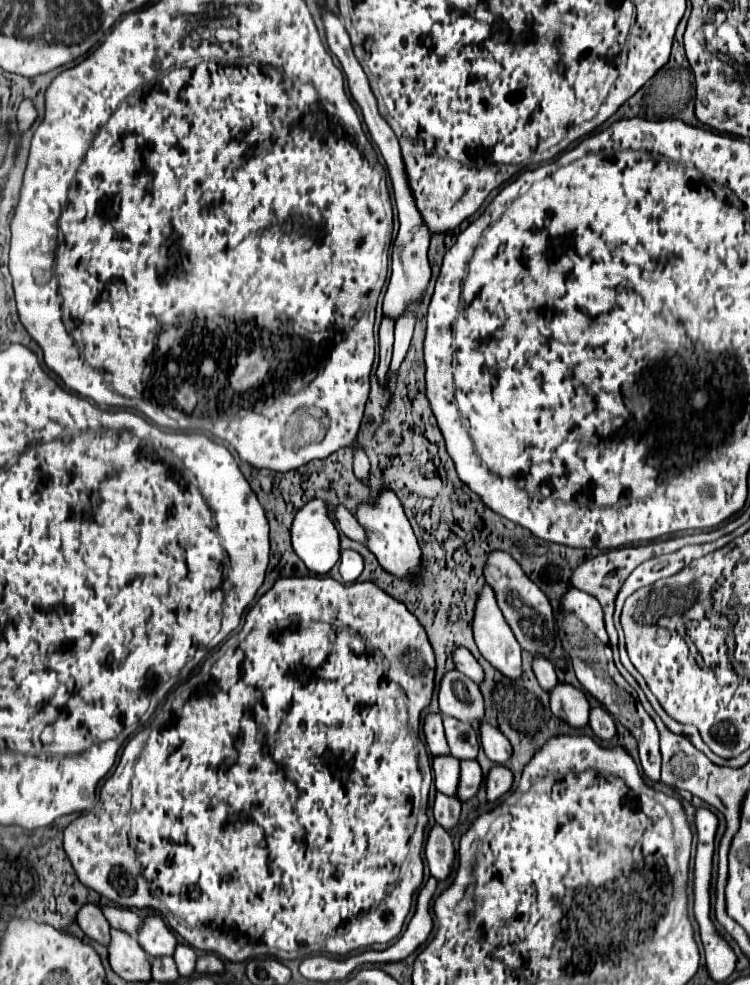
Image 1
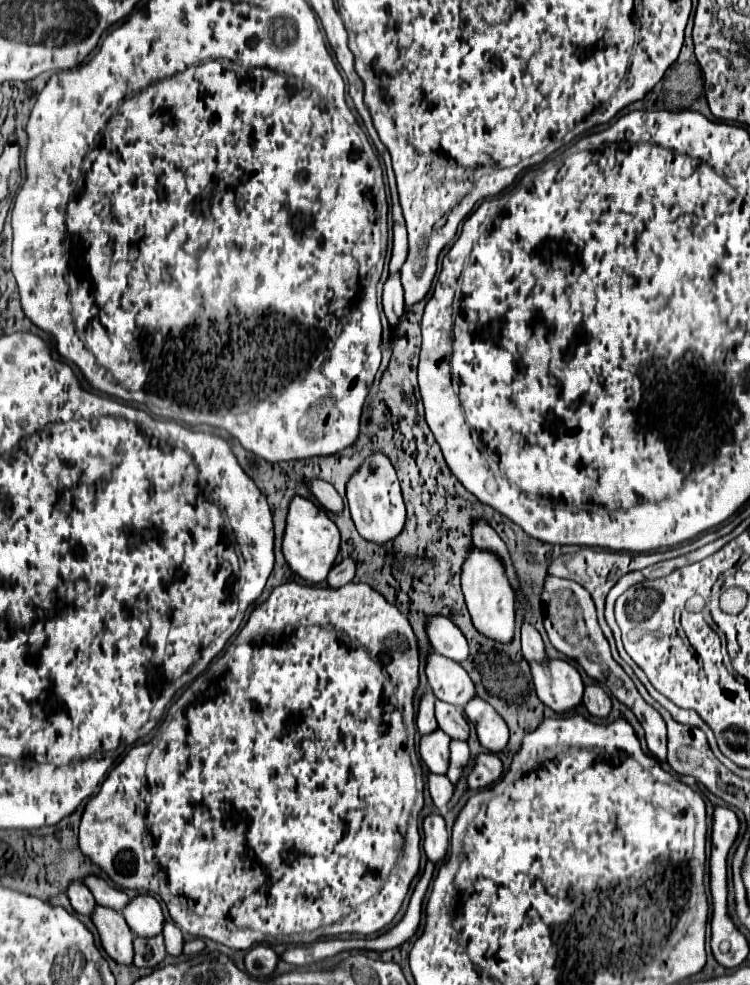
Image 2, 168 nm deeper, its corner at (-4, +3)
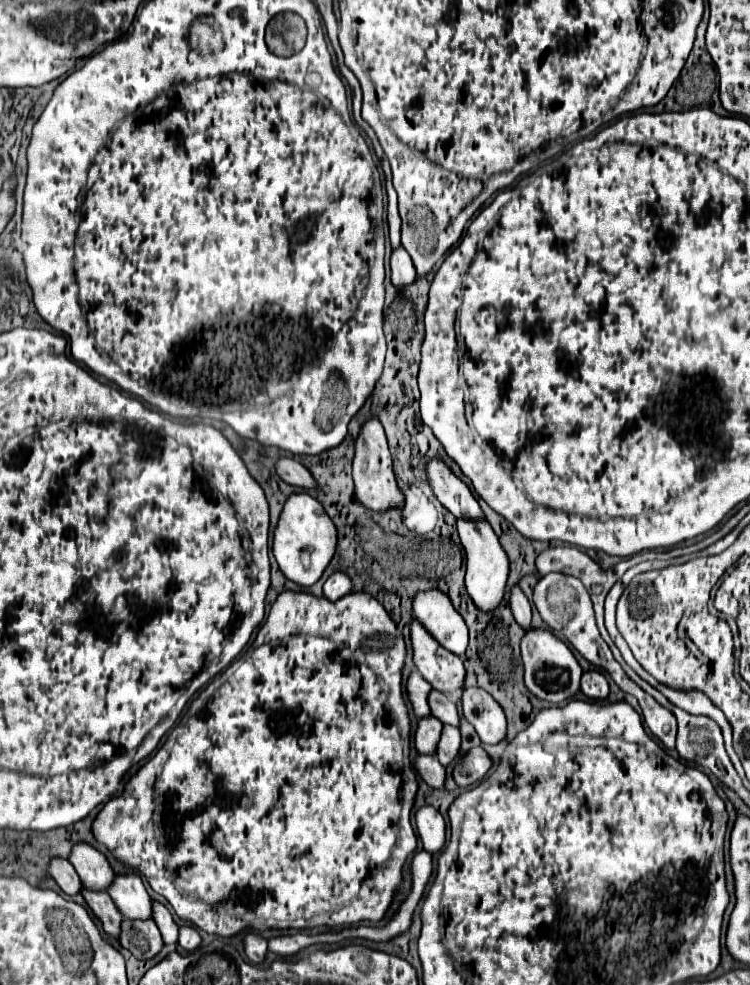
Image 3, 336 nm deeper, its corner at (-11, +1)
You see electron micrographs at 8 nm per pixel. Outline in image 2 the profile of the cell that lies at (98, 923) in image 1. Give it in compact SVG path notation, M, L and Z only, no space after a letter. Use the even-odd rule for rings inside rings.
M72 882L70 888L68 888L68 898L70 898L70 904L72 908L78 912L78 914L84 914L84 916L92 916L94 908L96 908L96 900L92 896L92 892L86 888L84 882Z

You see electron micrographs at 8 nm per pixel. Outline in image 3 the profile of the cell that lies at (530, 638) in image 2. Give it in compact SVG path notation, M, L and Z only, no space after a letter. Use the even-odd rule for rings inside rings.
M519 586L511 588L511 596L509 596L509 604L511 604L511 612L515 616L515 620L527 630L531 628L531 604L525 598L525 594L521 592Z

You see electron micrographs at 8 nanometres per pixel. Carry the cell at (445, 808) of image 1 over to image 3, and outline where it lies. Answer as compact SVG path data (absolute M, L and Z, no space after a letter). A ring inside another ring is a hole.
M419 754L413 762L419 776L433 788L443 788L445 784L445 768L437 762L437 756L431 754Z

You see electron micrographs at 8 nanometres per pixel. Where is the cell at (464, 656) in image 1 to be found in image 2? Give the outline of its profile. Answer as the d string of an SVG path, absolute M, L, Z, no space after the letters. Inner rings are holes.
M434 616L428 622L428 638L434 650L454 662L464 662L470 654L464 634L444 616Z

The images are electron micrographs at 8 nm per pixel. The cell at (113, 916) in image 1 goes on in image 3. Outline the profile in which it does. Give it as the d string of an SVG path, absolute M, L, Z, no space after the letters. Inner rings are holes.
M77 842L69 854L69 862L77 870L81 882L91 890L107 890L109 882L113 882L113 868L107 858L89 846L87 842Z

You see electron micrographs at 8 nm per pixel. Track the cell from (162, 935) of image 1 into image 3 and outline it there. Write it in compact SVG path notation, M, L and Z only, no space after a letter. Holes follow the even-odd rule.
M117 874L107 892L125 918L151 918L151 898L137 874Z

